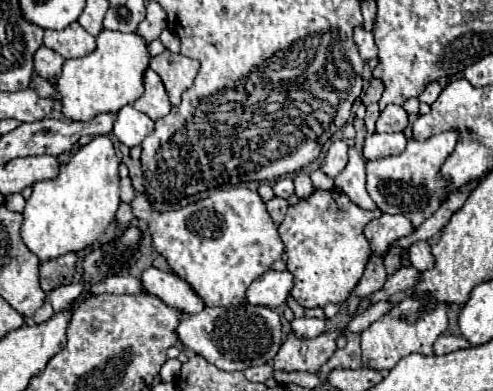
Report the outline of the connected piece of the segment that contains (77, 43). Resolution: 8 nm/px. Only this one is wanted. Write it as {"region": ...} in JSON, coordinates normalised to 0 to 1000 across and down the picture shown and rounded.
{"region":[[[158,56],[142,61],[130,77],[93,77],[89,87],[89,118],[105,123],[130,148],[162,148],[195,123],[191,92],[183,92]]]}

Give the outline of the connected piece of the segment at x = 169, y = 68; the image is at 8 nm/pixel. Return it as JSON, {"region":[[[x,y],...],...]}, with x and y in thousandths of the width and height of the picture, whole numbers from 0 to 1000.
{"region":[[[333,128],[329,138],[308,148],[304,174],[329,199],[345,266],[361,271],[369,235],[377,235],[389,220],[398,189],[402,189],[406,159],[377,148],[369,138],[349,138],[349,133]]]}

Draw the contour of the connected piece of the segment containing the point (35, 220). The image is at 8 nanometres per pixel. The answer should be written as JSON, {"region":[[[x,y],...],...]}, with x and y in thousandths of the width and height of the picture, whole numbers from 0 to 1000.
{"region":[[[195,348],[183,368],[166,373],[142,414],[126,419],[114,455],[65,476],[65,501],[53,512],[45,542],[49,568],[41,604],[81,670],[97,670],[101,660],[138,645],[162,645],[195,619],[195,609],[219,583],[243,522],[239,419],[227,358],[219,348]]]}

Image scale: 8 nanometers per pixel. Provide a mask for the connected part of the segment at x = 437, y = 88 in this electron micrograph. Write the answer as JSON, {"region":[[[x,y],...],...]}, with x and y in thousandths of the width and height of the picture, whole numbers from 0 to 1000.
{"region":[[[876,210],[876,215],[864,220],[864,230],[848,246],[848,256],[852,256],[852,261],[864,261],[864,266],[876,266],[876,261],[892,246],[892,235],[897,235],[897,220],[892,220],[888,210]]]}

